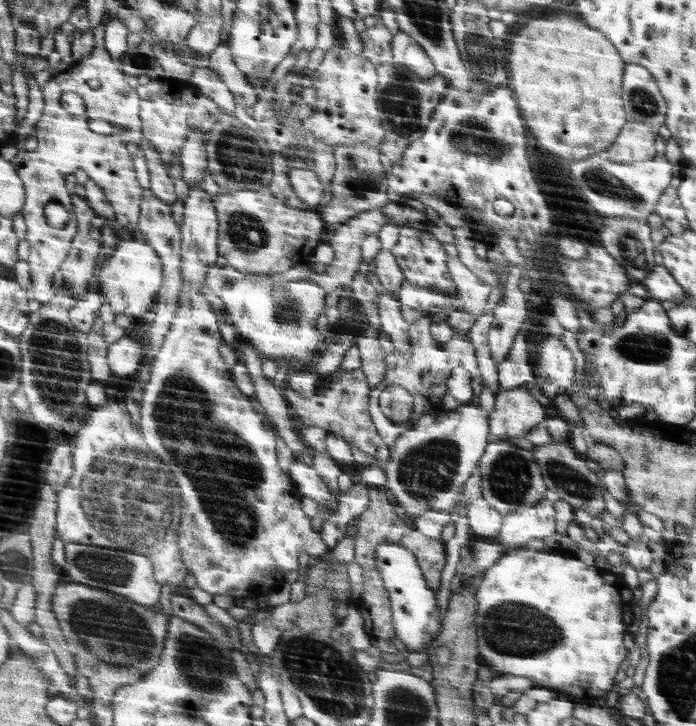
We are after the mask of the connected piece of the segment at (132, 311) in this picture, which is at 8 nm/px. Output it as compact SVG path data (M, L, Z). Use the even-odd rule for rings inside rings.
M122 240L116 252L102 262L97 279L97 288L105 302L118 314L134 316L138 320L144 314L156 309L156 300L163 289L165 264L160 253L146 240Z

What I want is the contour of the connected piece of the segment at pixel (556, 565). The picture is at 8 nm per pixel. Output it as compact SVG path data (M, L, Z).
M512 550L497 558L496 562L485 570L484 576L477 580L477 584L477 592L474 596L477 600L475 625L477 626L477 643L485 662L484 666L489 667L498 676L524 676L524 678L530 678L538 687L551 688L556 694L561 692L573 696L576 702L592 700L604 694L606 690L610 691L614 676L616 676L620 664L624 662L624 658L628 654L626 646L622 644L622 638L624 638L624 632L628 630L628 626L631 626L635 620L634 608L637 607L632 597L632 590L624 582L621 575L615 575L606 570L600 572L600 576L598 576L596 568L592 568L588 564L582 564L578 557L570 558L570 556L554 554L554 552L548 552L548 550L544 550L544 552Z

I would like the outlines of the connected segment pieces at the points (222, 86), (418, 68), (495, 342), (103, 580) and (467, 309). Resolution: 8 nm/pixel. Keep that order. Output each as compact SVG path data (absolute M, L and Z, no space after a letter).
M196 67L195 75L192 80L201 88L201 91L215 100L229 116L234 116L236 108L235 98L228 88L227 82L212 69L208 67Z
M398 31L393 35L390 50L401 65L409 68L420 79L428 80L438 75L434 63L428 58L428 54L420 48L411 35Z
M516 265L509 267L505 295L493 310L492 326L489 326L487 343L492 360L499 365L506 360L515 336L521 326L530 322L528 297L518 288L521 269Z
M70 543L67 546L67 563L64 575L69 581L76 581L97 589L124 595L141 605L153 607L160 602L162 585L155 575L155 562L137 551L120 550L111 547Z
M447 258L447 267L458 287L458 295L463 302L464 314L474 315L477 319L485 313L488 297L492 287L479 279L469 268L457 258Z

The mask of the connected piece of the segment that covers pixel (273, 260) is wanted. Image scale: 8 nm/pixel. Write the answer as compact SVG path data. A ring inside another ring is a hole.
M268 188L220 193L213 197L219 210L219 251L223 261L253 275L273 275L286 272L296 264L310 264L310 257L320 244L324 230L318 220L318 210L296 210L272 196Z

